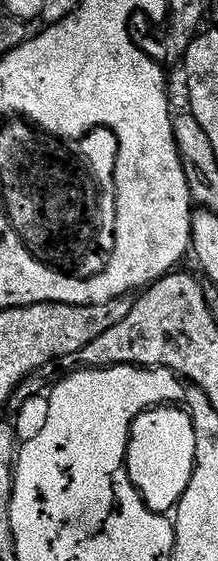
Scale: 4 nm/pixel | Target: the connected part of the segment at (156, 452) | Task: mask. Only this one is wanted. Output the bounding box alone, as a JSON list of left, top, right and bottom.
[130,406,197,508]

